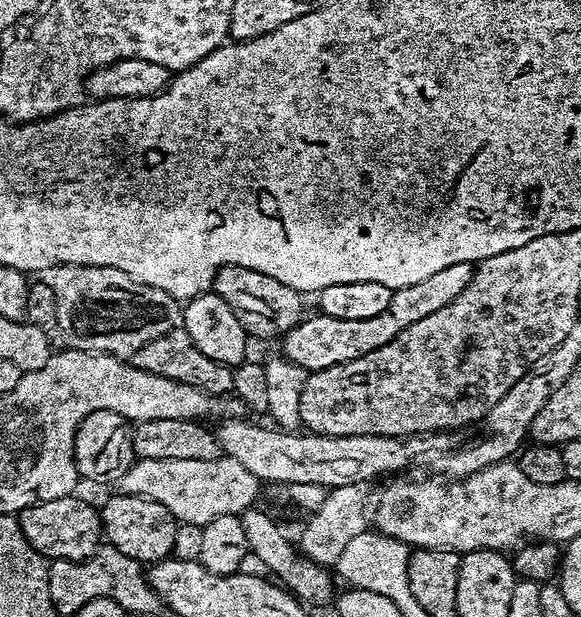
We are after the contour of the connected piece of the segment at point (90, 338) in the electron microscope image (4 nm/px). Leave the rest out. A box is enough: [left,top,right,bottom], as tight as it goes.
[49,264,183,358]

